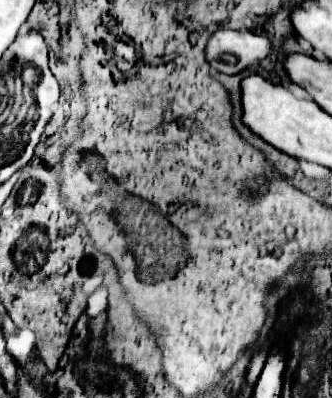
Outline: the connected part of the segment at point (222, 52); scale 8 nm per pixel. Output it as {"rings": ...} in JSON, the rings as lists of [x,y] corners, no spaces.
{"rings":[[[222,29],[210,39],[206,55],[210,65],[220,73],[238,75],[250,65],[264,61],[270,55],[270,49],[272,43],[268,37],[256,35],[252,31]]]}

